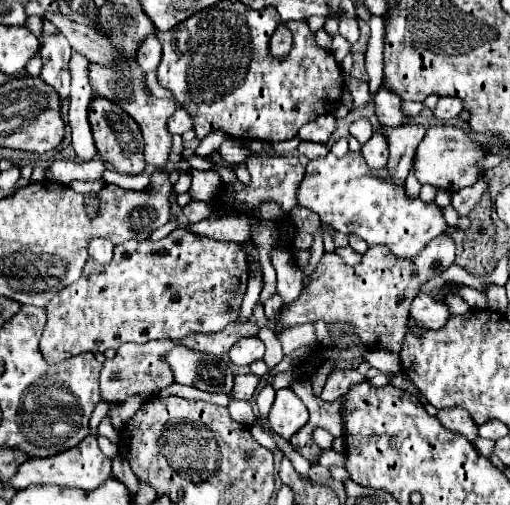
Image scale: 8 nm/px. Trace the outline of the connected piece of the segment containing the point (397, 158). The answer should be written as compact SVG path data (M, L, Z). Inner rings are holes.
M408 123L406 127L384 127L388 137L388 169L394 183L404 183L410 167L414 165L414 155L420 139L424 137L426 129L422 125Z

